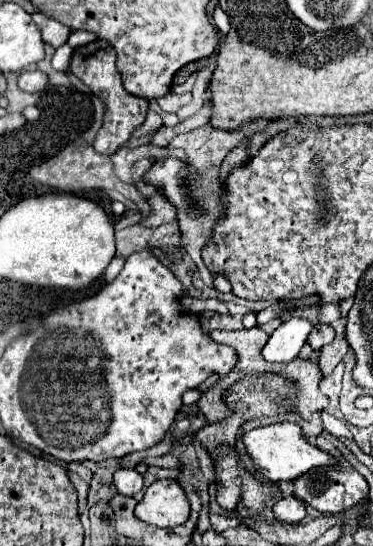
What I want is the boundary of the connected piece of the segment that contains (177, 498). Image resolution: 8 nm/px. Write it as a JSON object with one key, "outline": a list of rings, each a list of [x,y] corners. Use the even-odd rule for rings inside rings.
{"outline":[[[161,479],[145,489],[135,515],[155,527],[175,527],[189,517],[189,501],[175,479]]]}

